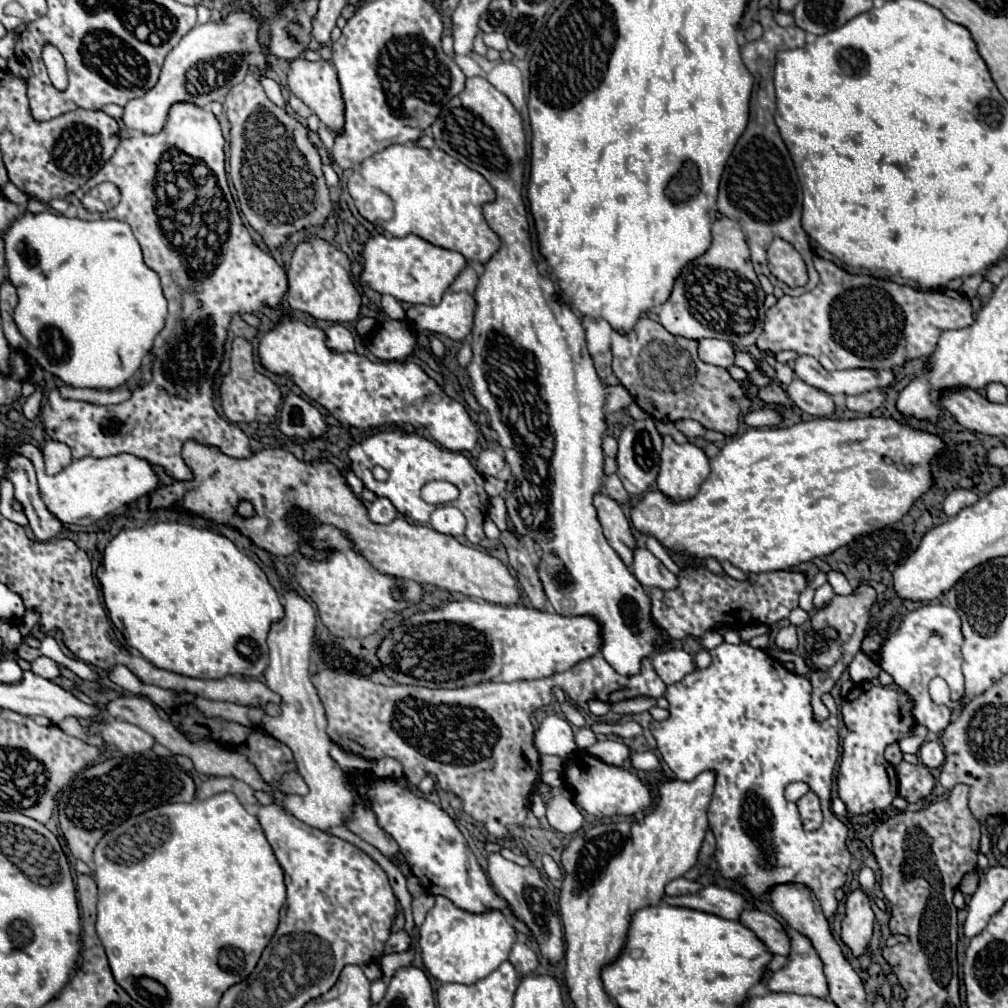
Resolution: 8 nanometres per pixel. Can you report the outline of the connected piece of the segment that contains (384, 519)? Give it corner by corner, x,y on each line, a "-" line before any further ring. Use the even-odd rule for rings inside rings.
376,498
372,504
368,504
368,516
376,524
388,524
398,516
398,512
388,498

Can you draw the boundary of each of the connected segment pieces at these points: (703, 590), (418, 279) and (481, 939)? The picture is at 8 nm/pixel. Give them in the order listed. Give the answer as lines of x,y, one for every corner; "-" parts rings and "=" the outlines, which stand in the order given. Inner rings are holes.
686,568
678,574
678,580
678,588
668,592
652,588
652,618
672,640
702,636
720,626
740,630
746,624
776,624
788,618
790,610
798,606
800,592
806,588
804,574
786,570
750,574
750,582
738,582
730,576
716,576
706,568
=
378,234
370,236
364,246
362,282
380,294
390,294
398,298
400,302
436,306
436,302
440,302
442,294
448,290
454,278
464,270
464,266
466,258
460,252
434,246
422,240
420,236
410,234
404,238
392,238
=
436,896
436,904
428,910
428,916
420,926
420,950
424,968
432,978
440,980
442,984
472,984
480,978
486,978
508,958
514,940
516,928
506,920
500,910
472,914
454,906
444,896

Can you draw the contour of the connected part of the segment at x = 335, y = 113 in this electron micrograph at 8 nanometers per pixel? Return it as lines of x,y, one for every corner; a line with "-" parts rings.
296,58
288,68
288,88
300,98
334,134
340,134
340,126
344,124
344,102
340,98
340,84
336,78
336,70
326,60
310,62
306,58

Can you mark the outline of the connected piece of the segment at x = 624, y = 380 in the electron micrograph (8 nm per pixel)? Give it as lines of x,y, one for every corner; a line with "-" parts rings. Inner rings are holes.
642,316
628,334
612,332
612,356
614,356
612,372
616,374
620,384
632,394
636,404
656,420
676,422
676,420
692,418
692,420
698,420
708,430
718,430
726,436
732,436
738,428
740,416
746,414
752,406
752,400
750,400
746,388
740,382
736,382
728,374
726,368
706,364
698,358
696,340
686,340
682,336
674,336
660,322
654,322
648,316

